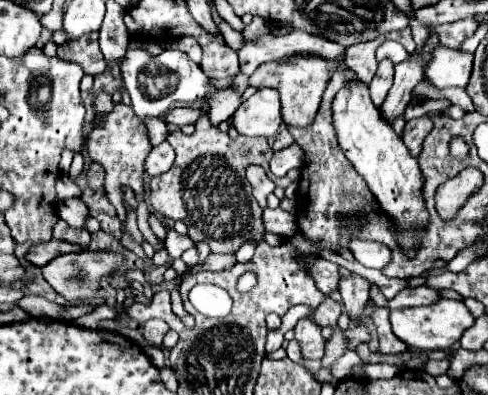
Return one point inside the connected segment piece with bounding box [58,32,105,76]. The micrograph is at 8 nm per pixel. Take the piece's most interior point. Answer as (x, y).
(89, 55)

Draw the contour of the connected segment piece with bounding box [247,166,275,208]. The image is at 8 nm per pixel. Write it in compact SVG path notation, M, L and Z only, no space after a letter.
M249 166L247 168L247 180L253 188L253 196L259 202L259 206L267 208L267 194L271 194L275 190L275 184L267 178L265 170L259 166Z

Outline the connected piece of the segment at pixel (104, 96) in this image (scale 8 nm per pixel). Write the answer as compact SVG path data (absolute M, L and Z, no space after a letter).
M99 92L93 98L93 108L95 108L95 116L101 120L105 118L105 114L109 114L109 110L113 110L113 100L109 100L107 92Z

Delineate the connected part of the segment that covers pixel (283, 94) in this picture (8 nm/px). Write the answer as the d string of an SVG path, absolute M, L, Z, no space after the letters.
M297 54L297 58L283 58L279 62L267 62L261 64L253 76L249 78L251 86L265 86L265 88L275 88L281 98L281 108L283 108L283 122L289 126L311 126L315 120L315 114L321 104L321 96L327 88L331 66L325 62L325 58L309 58L309 54Z

